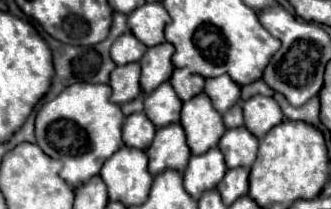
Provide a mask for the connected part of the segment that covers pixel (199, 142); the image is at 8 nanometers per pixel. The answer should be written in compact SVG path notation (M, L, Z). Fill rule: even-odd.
M206 93L184 101L180 123L186 131L188 147L194 155L202 155L202 151L216 147L218 139L222 137L222 131L226 131L222 115L212 107Z

